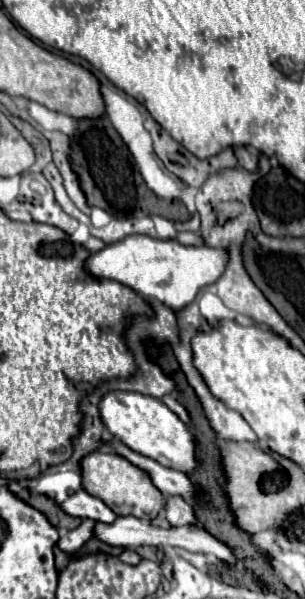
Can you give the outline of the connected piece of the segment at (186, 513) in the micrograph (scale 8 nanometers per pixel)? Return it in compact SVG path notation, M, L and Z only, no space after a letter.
M168 497L166 501L166 519L170 521L172 527L182 527L182 525L194 525L196 523L196 513L190 503L186 503L182 497Z

